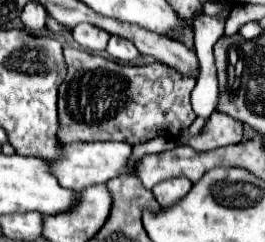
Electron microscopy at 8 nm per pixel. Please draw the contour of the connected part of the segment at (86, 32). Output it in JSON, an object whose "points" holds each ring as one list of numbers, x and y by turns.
{"points":[[81,24,81,26,75,26,73,28,73,38,87,50,91,52,101,52,105,50,107,46,107,40,109,40,109,34,93,24]]}

